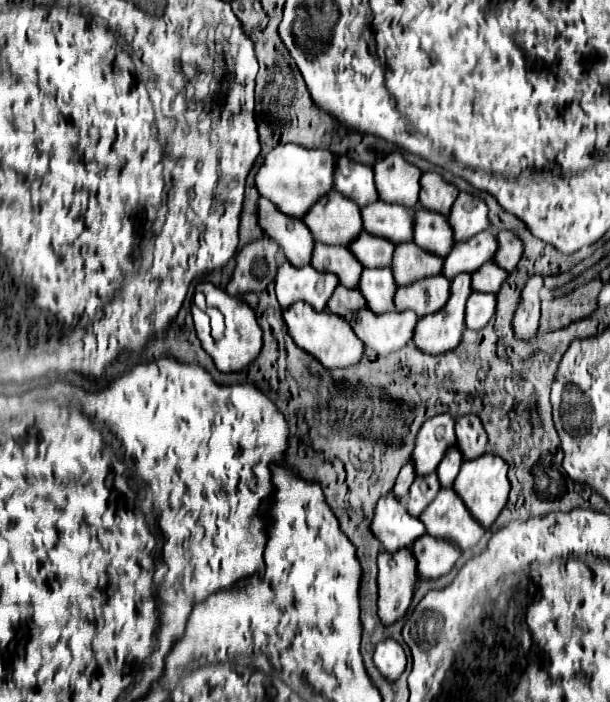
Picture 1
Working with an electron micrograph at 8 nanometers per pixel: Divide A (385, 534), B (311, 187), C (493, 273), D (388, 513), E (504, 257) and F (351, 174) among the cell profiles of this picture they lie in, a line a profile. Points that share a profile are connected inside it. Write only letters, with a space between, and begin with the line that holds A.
A D
B
C
E
F

